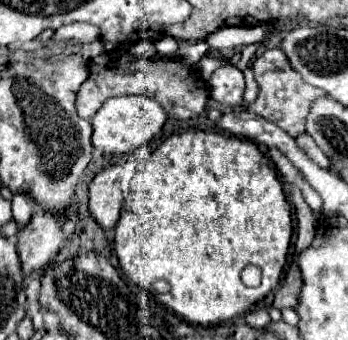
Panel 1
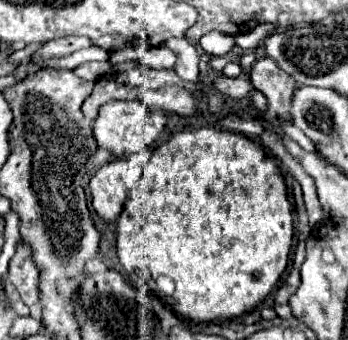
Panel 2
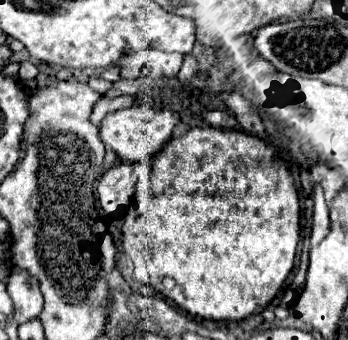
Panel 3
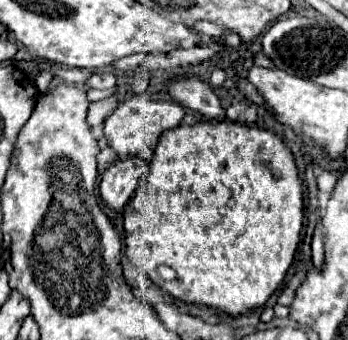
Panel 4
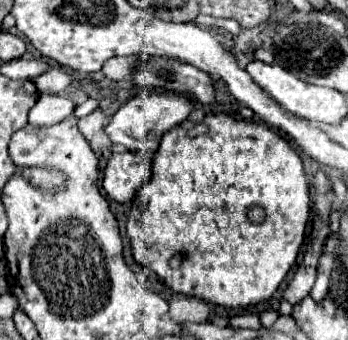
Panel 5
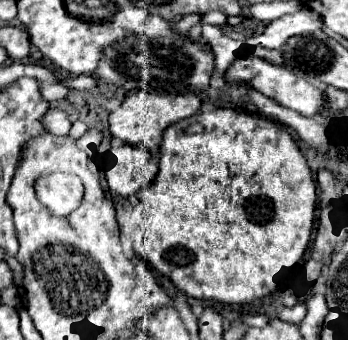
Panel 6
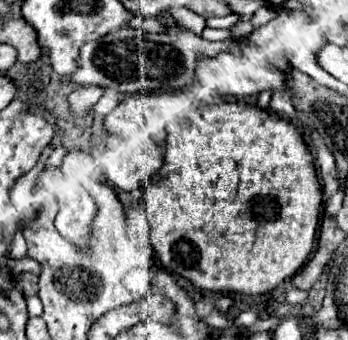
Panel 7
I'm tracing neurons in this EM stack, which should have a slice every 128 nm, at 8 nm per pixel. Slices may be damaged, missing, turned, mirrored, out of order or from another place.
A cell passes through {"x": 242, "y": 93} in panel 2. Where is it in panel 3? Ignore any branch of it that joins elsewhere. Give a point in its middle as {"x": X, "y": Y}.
{"x": 327, "y": 118}

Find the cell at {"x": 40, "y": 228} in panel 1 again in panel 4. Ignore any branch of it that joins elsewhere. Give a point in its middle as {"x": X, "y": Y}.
{"x": 6, "y": 326}

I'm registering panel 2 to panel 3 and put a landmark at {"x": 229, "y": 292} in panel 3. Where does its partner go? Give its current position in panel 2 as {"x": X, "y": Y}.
{"x": 226, "y": 289}

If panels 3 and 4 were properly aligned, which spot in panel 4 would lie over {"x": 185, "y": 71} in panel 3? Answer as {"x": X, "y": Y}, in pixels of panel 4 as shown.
{"x": 182, "y": 68}

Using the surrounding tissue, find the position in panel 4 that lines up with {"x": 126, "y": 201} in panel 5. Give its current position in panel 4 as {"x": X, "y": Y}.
{"x": 126, "y": 201}

